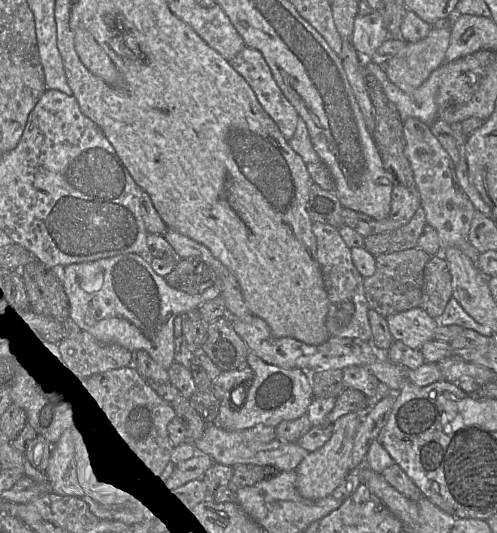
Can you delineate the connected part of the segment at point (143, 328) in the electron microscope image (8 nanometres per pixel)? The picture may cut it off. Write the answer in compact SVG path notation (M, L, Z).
M124 254L93 262L76 263L52 268L61 282L69 302L69 317L76 327L91 334L103 344L117 344L131 352L145 350L150 357L165 369L174 362L174 319L181 314L199 309L205 302L221 294L217 280L200 295L189 295L171 287L165 277L157 274L146 256Z

